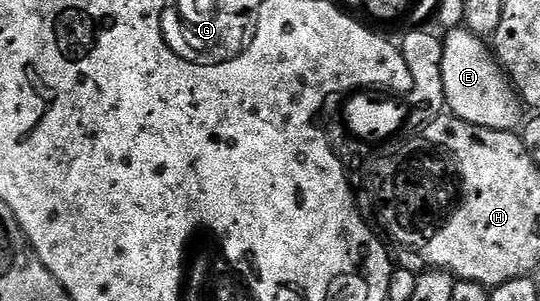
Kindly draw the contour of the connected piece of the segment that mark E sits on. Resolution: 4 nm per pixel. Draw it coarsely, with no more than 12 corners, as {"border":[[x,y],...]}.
{"border":[[443,38],[447,112],[515,130],[522,102],[485,38]]}

